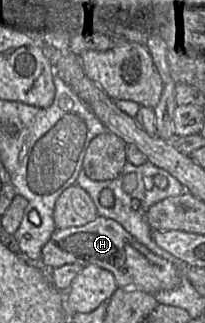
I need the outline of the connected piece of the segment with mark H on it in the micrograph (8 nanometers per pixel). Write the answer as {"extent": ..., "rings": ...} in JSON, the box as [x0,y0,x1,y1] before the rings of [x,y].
{"extent":[41,216,182,295],"rings":[[[102,216],[83,226],[56,229],[42,248],[41,260],[45,267],[53,269],[65,264],[97,265],[114,275],[118,287],[152,295],[172,290],[182,280],[172,263],[153,253],[118,222]]]}

